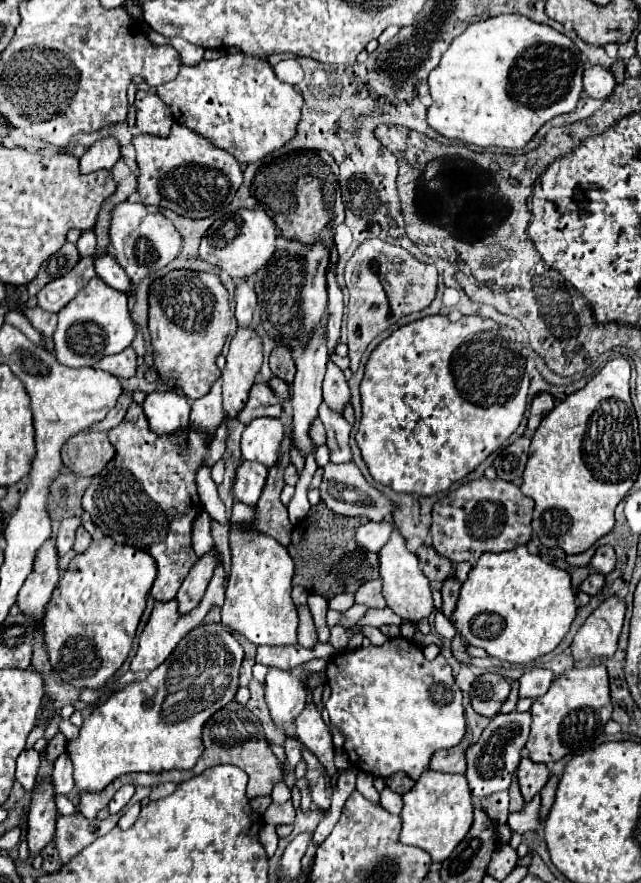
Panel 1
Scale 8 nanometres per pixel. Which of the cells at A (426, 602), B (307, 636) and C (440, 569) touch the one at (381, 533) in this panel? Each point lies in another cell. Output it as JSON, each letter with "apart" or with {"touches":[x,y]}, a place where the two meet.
{"A":{"touches":[387,541]},"B":"apart","C":"apart"}

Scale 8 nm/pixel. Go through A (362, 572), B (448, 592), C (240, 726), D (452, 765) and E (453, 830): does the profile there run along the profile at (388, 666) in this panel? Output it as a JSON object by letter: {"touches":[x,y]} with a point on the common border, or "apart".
{"A":"apart","B":"apart","C":"apart","D":{"touches":[442,749]},"E":{"touches":[421,774]}}

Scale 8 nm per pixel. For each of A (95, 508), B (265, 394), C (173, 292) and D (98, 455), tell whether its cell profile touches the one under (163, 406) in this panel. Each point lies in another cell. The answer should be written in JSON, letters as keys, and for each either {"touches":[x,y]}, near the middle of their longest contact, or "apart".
{"A":{"touches":[155,431]},"B":"apart","C":{"touches":[182,394]},"D":"apart"}

